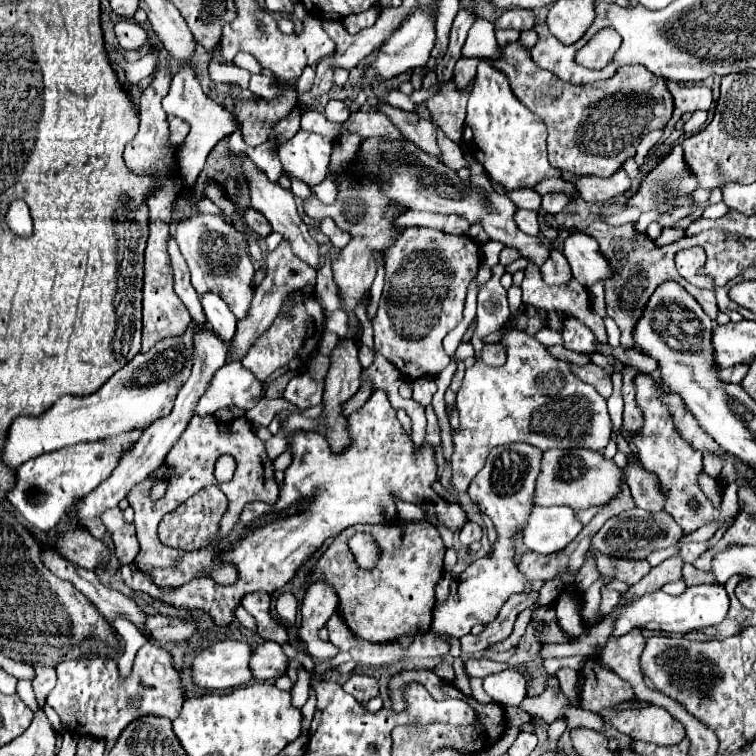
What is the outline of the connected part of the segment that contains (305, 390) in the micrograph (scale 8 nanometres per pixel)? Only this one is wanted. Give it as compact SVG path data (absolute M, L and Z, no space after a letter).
M296 375L284 389L284 399L294 403L298 409L308 409L320 403L322 399L322 383L314 383L308 375Z

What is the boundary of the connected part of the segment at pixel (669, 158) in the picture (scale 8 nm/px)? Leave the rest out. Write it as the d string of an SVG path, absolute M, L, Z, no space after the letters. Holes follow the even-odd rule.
M676 145L676 147L660 161L660 165L642 179L638 193L636 193L628 203L640 207L642 211L650 211L650 209L662 211L664 215L658 219L658 223L660 223L662 227L674 227L674 223L676 223L678 219L682 219L684 215L690 215L690 213L692 213L692 203L686 201L686 195L692 193L696 187L698 187L698 183L696 183L696 179L690 175L688 167L686 167L686 163L684 163L684 159L682 159L682 147ZM672 207L676 207L676 209L674 209L672 213L668 213L668 209L672 209Z

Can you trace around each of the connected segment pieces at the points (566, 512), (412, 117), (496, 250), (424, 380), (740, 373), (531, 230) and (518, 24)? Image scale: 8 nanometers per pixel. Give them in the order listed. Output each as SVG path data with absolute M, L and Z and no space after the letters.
M534 507L522 535L530 551L550 555L564 549L578 533L582 523L572 507Z
M380 103L378 111L384 113L402 131L402 135L406 135L406 139L416 143L422 151L426 151L426 153L440 159L440 149L436 145L436 131L434 131L430 121L424 121L416 113L396 109L396 107L388 105L388 103Z
M488 241L486 245L482 245L482 255L484 255L484 263L494 267L498 263L498 255L503 249L503 244L497 241Z
M418 377L412 381L412 389L414 389L412 399L426 407L432 401L432 395L436 393L436 383L432 377Z
M734 365L734 367L722 369L720 379L728 381L728 383L740 383L746 377L746 371L748 371L748 365Z
M516 209L514 213L514 221L518 225L520 231L528 233L528 235L540 235L540 227L538 227L538 211L528 211L528 209Z
M514 7L510 11L504 11L496 21L494 21L494 29L532 29L536 23L536 15L532 9L520 9Z

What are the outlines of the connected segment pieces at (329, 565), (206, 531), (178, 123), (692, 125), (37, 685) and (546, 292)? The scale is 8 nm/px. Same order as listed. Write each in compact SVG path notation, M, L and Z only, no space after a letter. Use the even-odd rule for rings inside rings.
M418 521L418 533L400 533L400 525L356 525L334 537L332 545L324 549L316 559L314 569L308 573L308 583L322 581L330 585L338 595L338 615L348 629L370 643L396 641L402 635L420 635L430 629L434 609L434 587L442 577L444 543L434 525ZM356 531L368 531L374 535L382 549L378 565L364 571L356 565L348 551L348 537Z
M206 487L198 491L194 497L190 497L188 501L184 501L182 505L178 505L170 515L164 515L164 519L160 521L160 531L158 531L160 539L168 547L176 547L184 551L206 547L216 539L220 529L220 519L224 517L226 509L228 509L226 495L218 487Z
M168 117L168 123L170 123L170 131L172 131L170 143L174 143L174 147L178 147L184 141L184 137L188 135L190 125L184 119L178 119L178 117Z
M694 111L694 113L692 113L692 119L684 123L684 133L686 133L686 135L698 133L698 131L704 127L706 117L708 117L708 111Z
M34 665L34 669L36 669L36 679L34 679L32 687L34 687L36 699L38 699L40 707L42 707L44 701L46 701L46 695L56 685L56 671L52 667L40 667L40 665Z
M530 263L526 267L526 277L522 281L522 293L524 293L524 305L532 305L536 307L538 311L562 311L566 315L574 315L578 321L582 321L586 327L590 327L596 335L596 339L600 343L608 343L608 335L606 335L606 329L604 329L604 321L602 317L594 311L592 307L592 299L590 299L590 291L586 287L582 287L576 279L570 279L568 283L564 285L548 285L544 279L542 279L542 273L540 273L540 267Z

